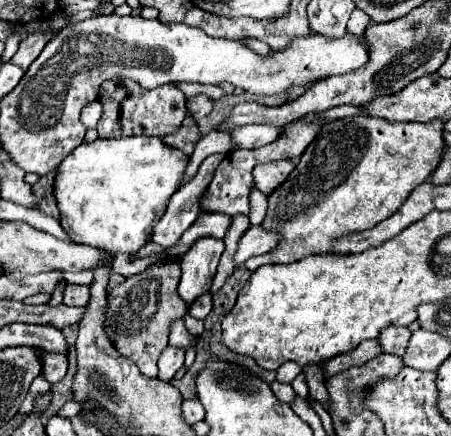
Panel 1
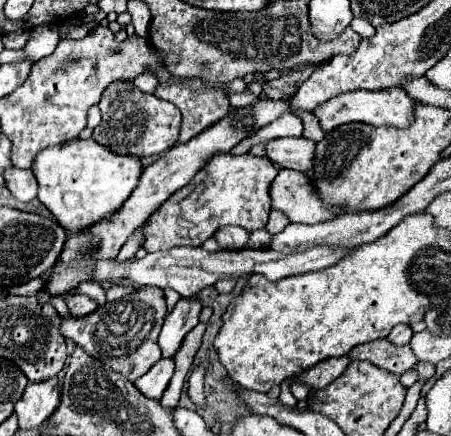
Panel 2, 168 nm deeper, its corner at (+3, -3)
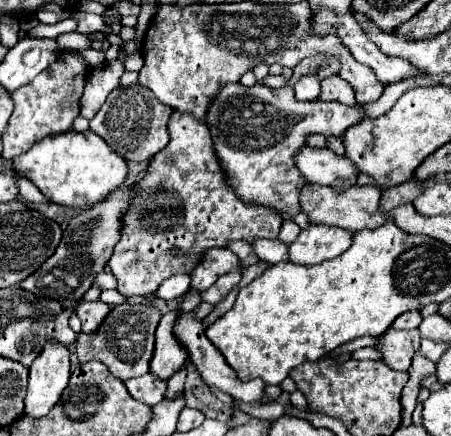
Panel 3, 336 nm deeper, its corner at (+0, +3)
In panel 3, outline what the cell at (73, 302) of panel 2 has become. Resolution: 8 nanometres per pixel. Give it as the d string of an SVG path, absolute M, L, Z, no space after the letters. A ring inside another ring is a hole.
M78 301L76 305L76 313L82 321L82 331L84 333L92 333L98 329L98 325L102 323L102 319L108 315L110 305L102 303L102 301Z

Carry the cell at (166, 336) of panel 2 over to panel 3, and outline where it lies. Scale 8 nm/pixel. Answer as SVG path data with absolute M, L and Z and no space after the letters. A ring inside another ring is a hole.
M180 309L166 313L156 329L156 347L154 357L150 361L150 371L160 379L168 379L170 375L174 375L188 357L188 353L184 353L184 349L176 345L176 339L172 339L172 321L176 321L180 313Z

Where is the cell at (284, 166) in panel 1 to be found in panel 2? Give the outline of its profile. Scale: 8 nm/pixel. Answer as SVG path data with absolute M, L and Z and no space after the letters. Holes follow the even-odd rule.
M281 169L279 175L273 179L271 205L273 205L273 209L283 211L293 223L307 223L307 225L331 221L333 217L341 215L341 211L343 211L341 207L325 207L325 203L317 195L315 187L309 183L309 177L305 173L297 173L297 171L289 171L289 169Z

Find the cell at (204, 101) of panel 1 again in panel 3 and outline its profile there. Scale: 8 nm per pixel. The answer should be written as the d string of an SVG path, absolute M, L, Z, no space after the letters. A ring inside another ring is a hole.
M256 1L222 5L194 3L184 7L158 5L158 13L146 31L142 53L146 63L140 69L138 83L150 87L152 93L174 111L188 113L198 121L206 117L212 97L220 93L224 83L238 83L240 77L258 63L294 67L306 57L326 55L340 61L340 75L354 87L358 103L372 103L384 91L376 73L352 57L336 29L326 35L312 29L312 9L308 1L292 5L260 5Z

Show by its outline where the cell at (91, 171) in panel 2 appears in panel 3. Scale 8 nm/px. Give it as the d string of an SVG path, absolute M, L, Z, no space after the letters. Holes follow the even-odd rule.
M66 131L62 135L44 137L28 153L14 159L14 165L24 177L28 177L48 201L70 209L92 207L102 201L108 193L116 191L128 177L126 161L108 149L102 137L96 133Z

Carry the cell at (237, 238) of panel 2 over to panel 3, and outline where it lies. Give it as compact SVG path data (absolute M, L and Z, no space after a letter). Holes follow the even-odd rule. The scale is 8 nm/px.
M272 239L272 241L252 241L252 249L258 257L262 257L264 261L268 263L280 263L280 261L288 261L288 247L278 241L278 239Z

